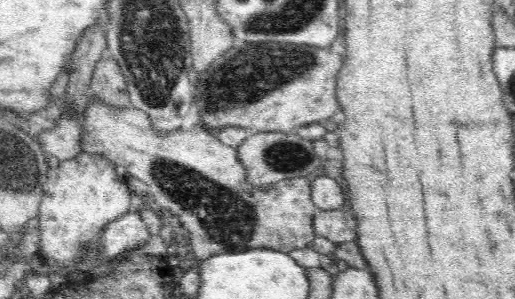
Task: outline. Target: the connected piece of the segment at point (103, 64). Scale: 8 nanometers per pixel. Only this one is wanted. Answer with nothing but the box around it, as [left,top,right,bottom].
[90,61,132,107]

